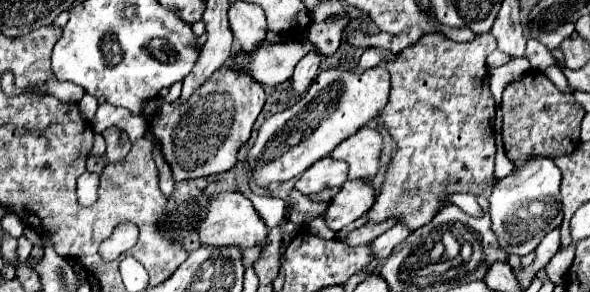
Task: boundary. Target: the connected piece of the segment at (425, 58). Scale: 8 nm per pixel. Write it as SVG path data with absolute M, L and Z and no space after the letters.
M490 32L478 34L472 42L452 42L442 34L424 34L414 46L408 46L398 54L396 62L386 64L392 74L388 106L380 114L378 122L388 128L396 150L384 174L384 182L374 206L368 210L368 222L384 222L396 218L398 224L416 230L428 224L440 206L450 204L446 194L466 192L488 198L494 186L494 116L496 104L488 88L486 56L496 48L496 38Z

